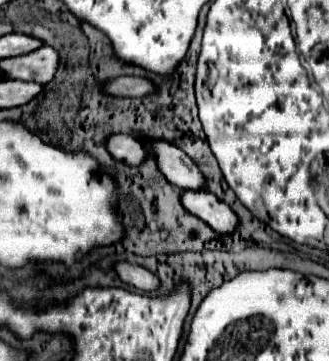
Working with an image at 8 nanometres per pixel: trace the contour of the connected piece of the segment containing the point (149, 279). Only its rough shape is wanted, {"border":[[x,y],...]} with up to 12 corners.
{"border":[[119,263],[125,283],[145,293],[157,291],[161,281],[149,269]]}

